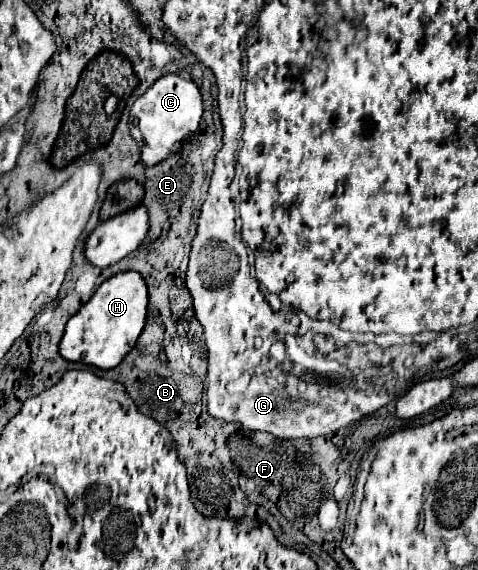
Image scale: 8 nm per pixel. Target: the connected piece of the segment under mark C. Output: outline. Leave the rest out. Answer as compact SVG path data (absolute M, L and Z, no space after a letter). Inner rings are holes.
M165 75L157 79L145 95L141 95L131 107L129 131L141 149L143 165L157 165L173 153L173 145L187 141L199 127L203 115L203 101L197 85L191 79L179 75ZM137 119L137 127L135 127Z

